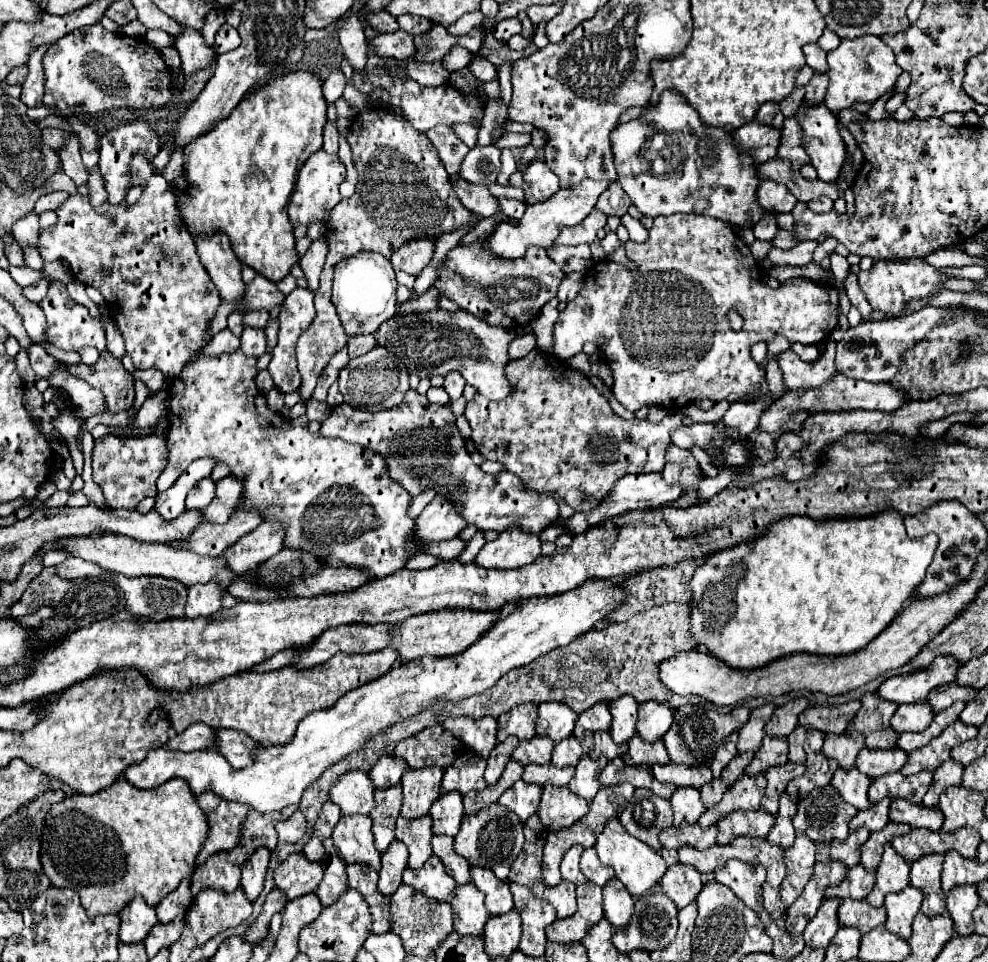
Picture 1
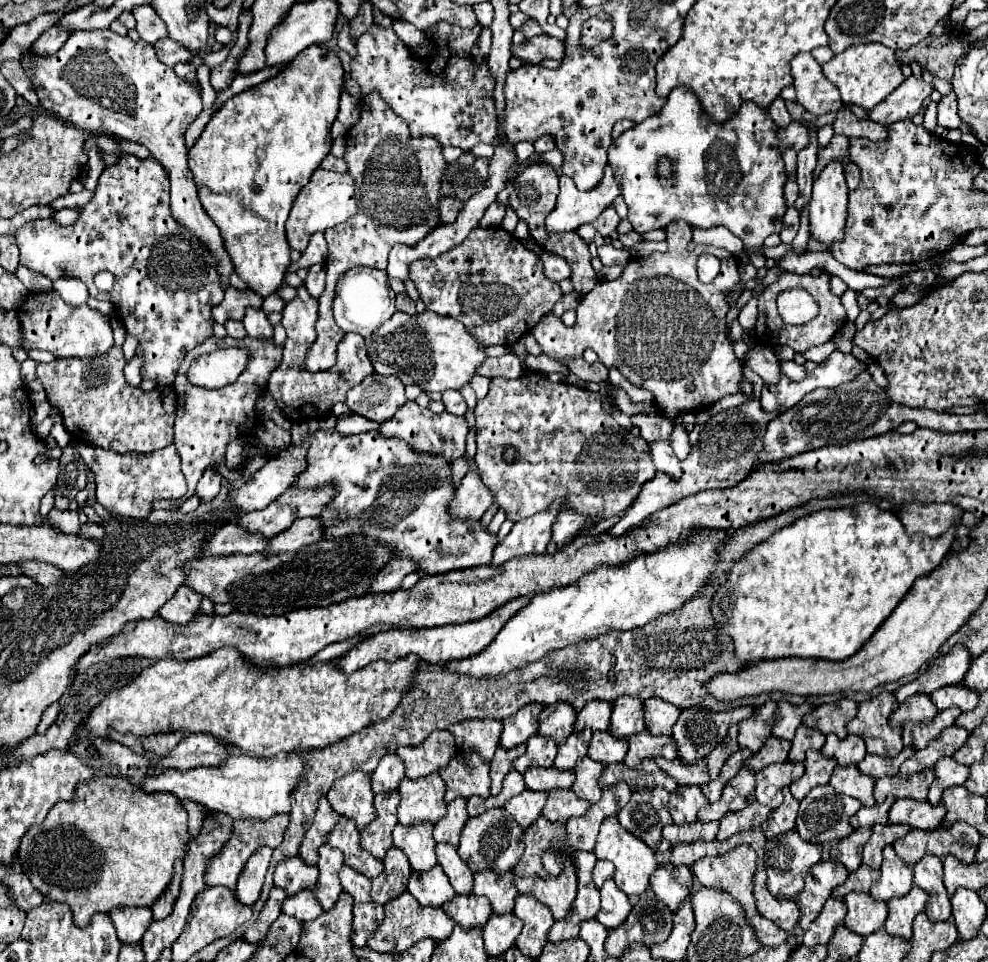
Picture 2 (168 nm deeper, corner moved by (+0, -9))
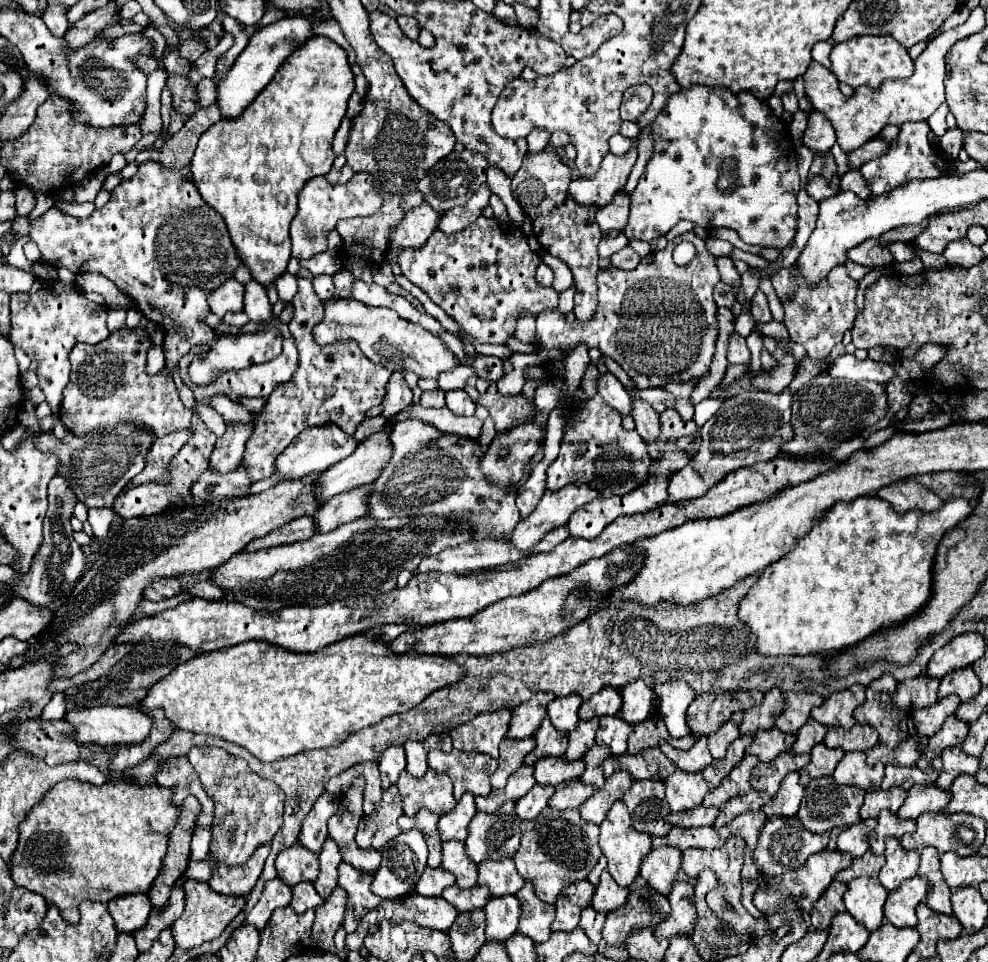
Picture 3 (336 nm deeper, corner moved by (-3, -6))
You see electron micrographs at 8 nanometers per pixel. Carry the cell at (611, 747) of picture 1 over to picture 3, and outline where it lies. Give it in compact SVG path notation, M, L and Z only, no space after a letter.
M619 716L601 718L601 726L597 730L597 744L605 744L611 748L611 754L619 756L627 752L627 738L631 734L631 726L623 722Z

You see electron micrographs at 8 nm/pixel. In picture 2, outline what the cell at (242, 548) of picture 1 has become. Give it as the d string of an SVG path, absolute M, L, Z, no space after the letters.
M306 517L306 519L296 519L284 533L278 533L268 541L268 549L262 553L288 553L296 551L304 545L312 545L320 541L322 529L316 521L316 517Z

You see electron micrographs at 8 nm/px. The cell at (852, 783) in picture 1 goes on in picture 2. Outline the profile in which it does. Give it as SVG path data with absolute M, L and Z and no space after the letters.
M836 765L830 785L836 789L836 793L842 795L850 795L854 799L858 799L864 807L872 807L876 805L874 795L872 795L872 787L874 787L874 779L872 777L864 777L856 765L848 765L848 767L840 767Z

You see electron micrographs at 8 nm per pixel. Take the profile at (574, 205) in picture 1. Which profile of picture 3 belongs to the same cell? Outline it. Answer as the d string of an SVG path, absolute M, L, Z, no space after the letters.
M629 150L623 156L607 154L601 162L599 172L595 172L593 180L575 178L571 182L571 194L581 204L597 204L597 208L603 208L605 204L611 202L615 192L623 190L635 162L637 162L637 150Z

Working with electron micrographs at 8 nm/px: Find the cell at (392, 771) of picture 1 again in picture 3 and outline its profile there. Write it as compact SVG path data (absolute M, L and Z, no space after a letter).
M391 746L383 752L381 760L379 760L379 770L381 770L381 780L383 780L383 788L387 790L391 784L397 782L399 774L405 770L405 750L403 746Z

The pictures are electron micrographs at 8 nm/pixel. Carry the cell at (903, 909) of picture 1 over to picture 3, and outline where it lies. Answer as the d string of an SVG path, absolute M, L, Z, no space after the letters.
M923 876L909 878L899 886L899 890L889 892L889 898L885 902L885 918L887 922L895 926L915 926L917 916L915 908L927 894L927 880Z

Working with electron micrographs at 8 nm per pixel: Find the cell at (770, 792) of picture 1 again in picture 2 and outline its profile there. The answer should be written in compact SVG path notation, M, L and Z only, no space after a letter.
M786 761L764 767L762 771L756 773L756 801L770 809L778 809L784 799L782 789L800 779L804 771L803 762Z

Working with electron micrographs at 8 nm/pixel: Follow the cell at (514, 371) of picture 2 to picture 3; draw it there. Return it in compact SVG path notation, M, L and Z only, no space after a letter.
M457 366L453 372L449 370L447 374L441 374L437 378L437 384L441 390L455 390L455 388L463 388L465 386L465 380L473 374L471 368L465 368L465 366Z

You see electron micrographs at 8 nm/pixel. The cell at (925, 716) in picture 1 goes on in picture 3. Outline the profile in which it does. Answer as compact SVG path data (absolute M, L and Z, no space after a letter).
M921 674L919 678L901 682L895 692L893 702L905 710L917 710L917 708L929 706L937 700L937 688L939 688L937 678L929 678L929 676Z

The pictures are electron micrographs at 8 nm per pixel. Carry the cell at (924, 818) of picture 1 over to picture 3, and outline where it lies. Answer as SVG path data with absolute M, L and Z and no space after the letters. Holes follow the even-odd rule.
M935 784L931 786L913 786L909 790L909 796L905 804L899 808L899 818L919 818L925 812L941 812L951 800L951 794L945 790L939 790ZM913 814L913 816L911 816Z

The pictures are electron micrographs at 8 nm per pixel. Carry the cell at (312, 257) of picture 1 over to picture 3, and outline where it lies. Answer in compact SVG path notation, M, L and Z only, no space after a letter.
M315 276L313 278L313 288L315 288L315 294L321 298L321 300L327 300L331 298L331 290L335 288L333 282L331 282L331 276Z

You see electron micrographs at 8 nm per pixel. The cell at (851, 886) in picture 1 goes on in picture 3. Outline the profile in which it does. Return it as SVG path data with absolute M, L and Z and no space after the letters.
M867 850L867 854L863 854L861 858L855 858L855 860L851 862L851 866L849 866L847 870L841 870L835 878L837 878L839 882L851 882L853 878L863 876L863 874L875 878L875 876L879 874L883 862L885 862L885 856L877 856L877 854L873 854L871 850Z

